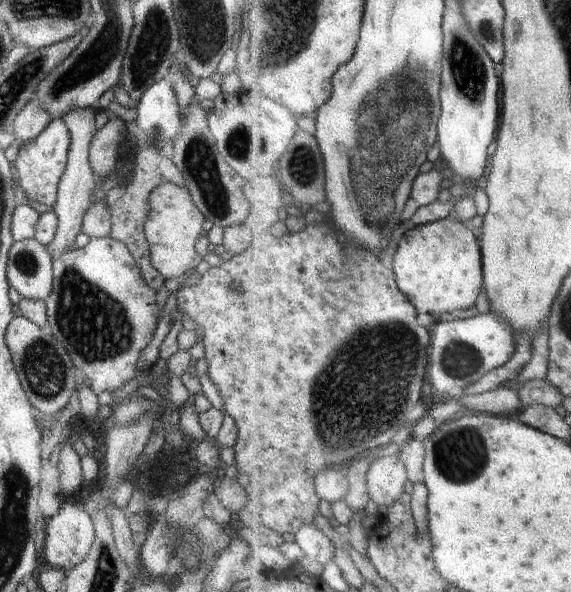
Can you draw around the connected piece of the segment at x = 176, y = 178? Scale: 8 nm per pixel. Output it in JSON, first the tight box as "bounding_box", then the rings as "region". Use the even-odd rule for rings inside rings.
{"bounding_box":[109,145,186,291],"region":[[[151,145],[141,149],[137,154],[132,182],[124,188],[126,190],[124,195],[109,208],[111,212],[111,233],[109,236],[128,247],[130,254],[134,257],[138,268],[141,270],[144,282],[148,283],[148,286],[151,286],[156,291],[160,289],[165,279],[159,273],[159,270],[152,266],[150,247],[144,232],[144,223],[148,212],[148,195],[154,187],[165,182],[175,183],[180,187],[186,188],[183,174],[172,162],[170,154],[170,152],[165,150],[159,151]]]}

